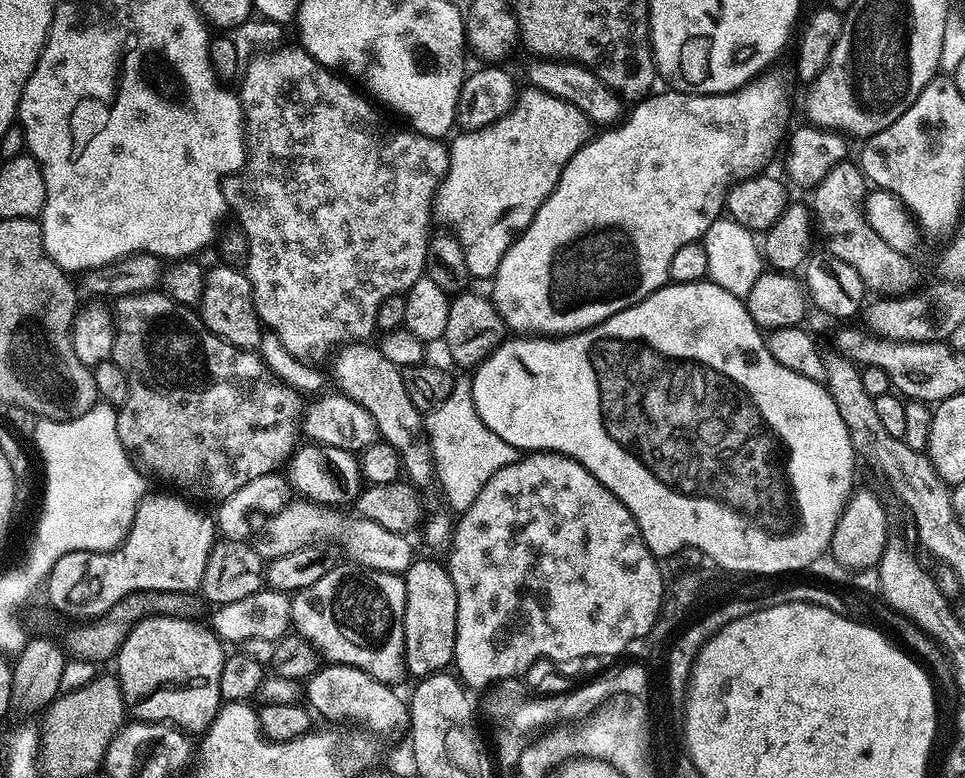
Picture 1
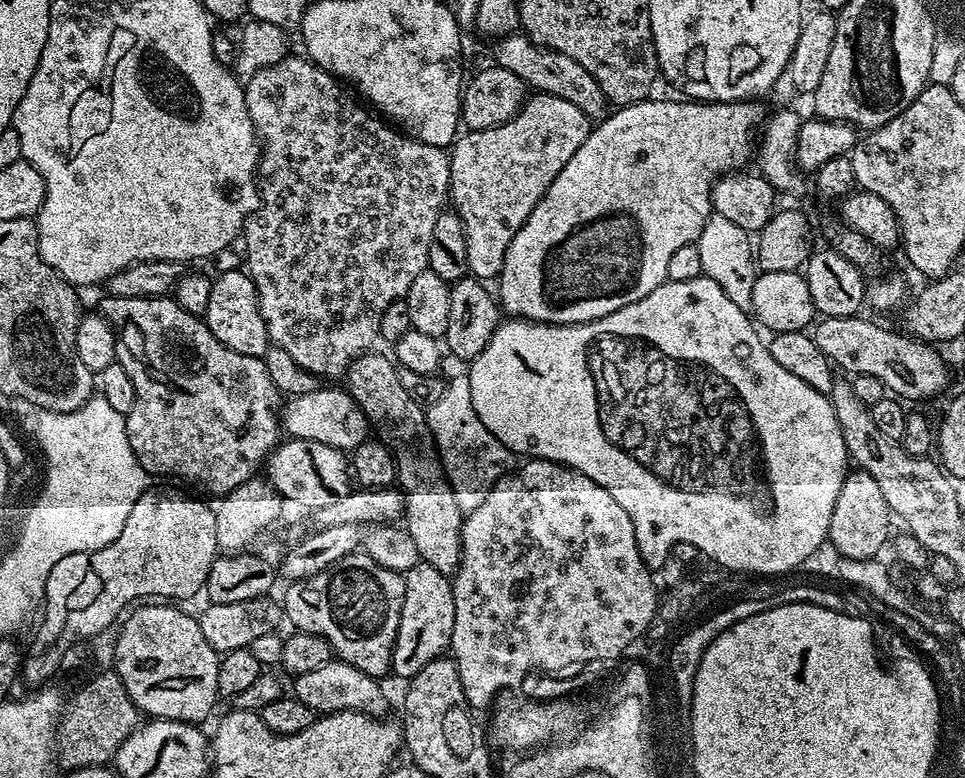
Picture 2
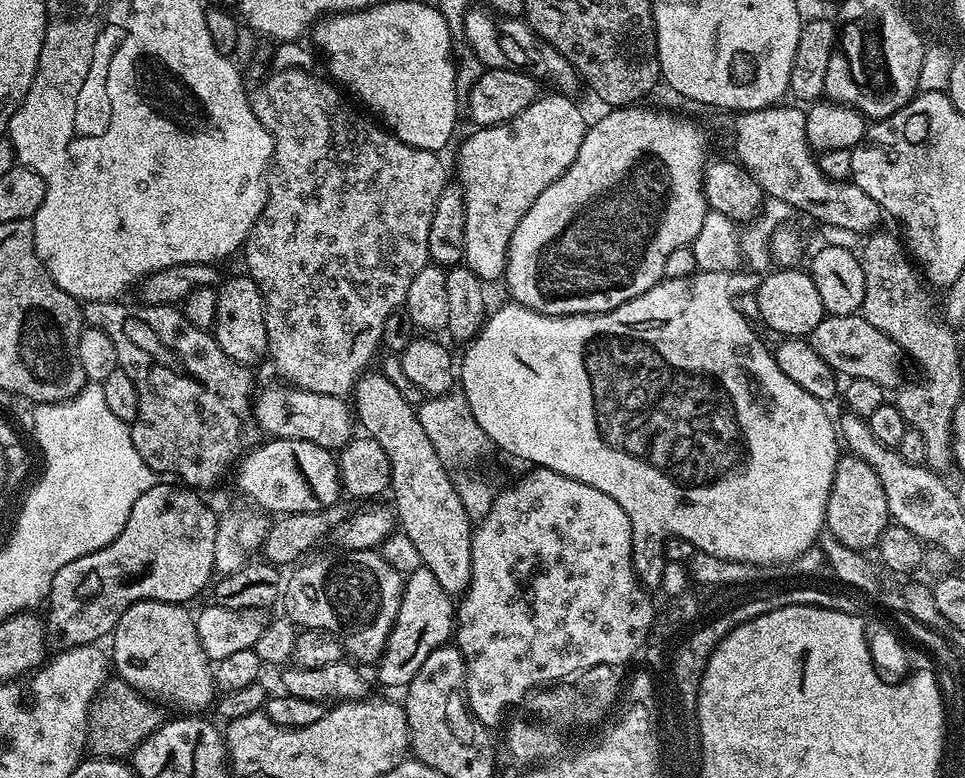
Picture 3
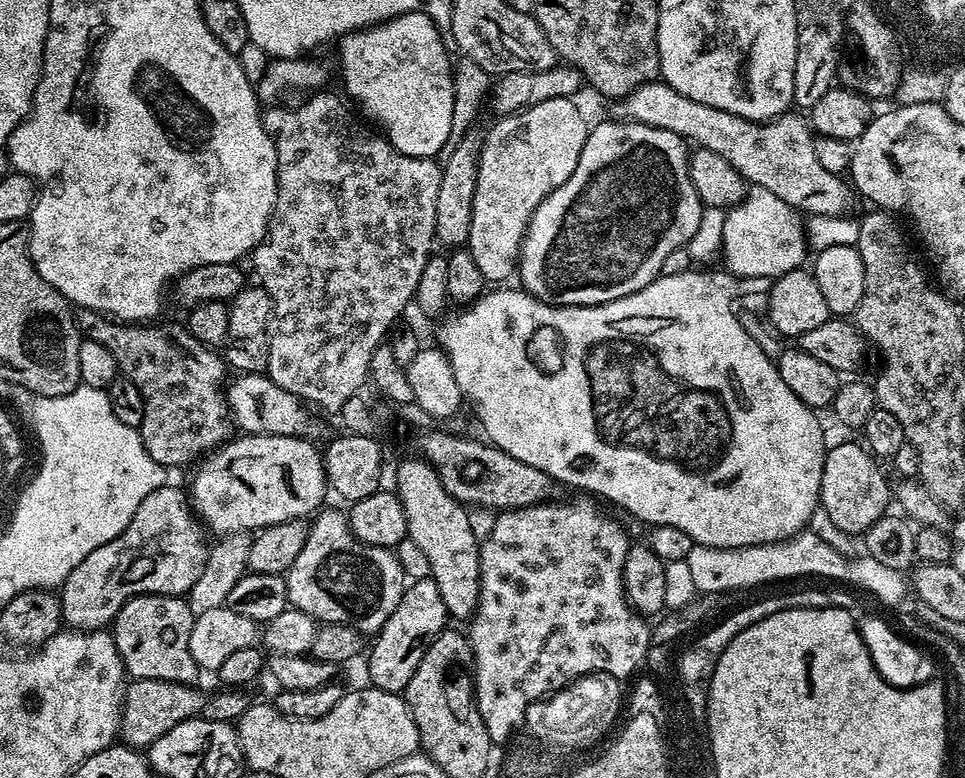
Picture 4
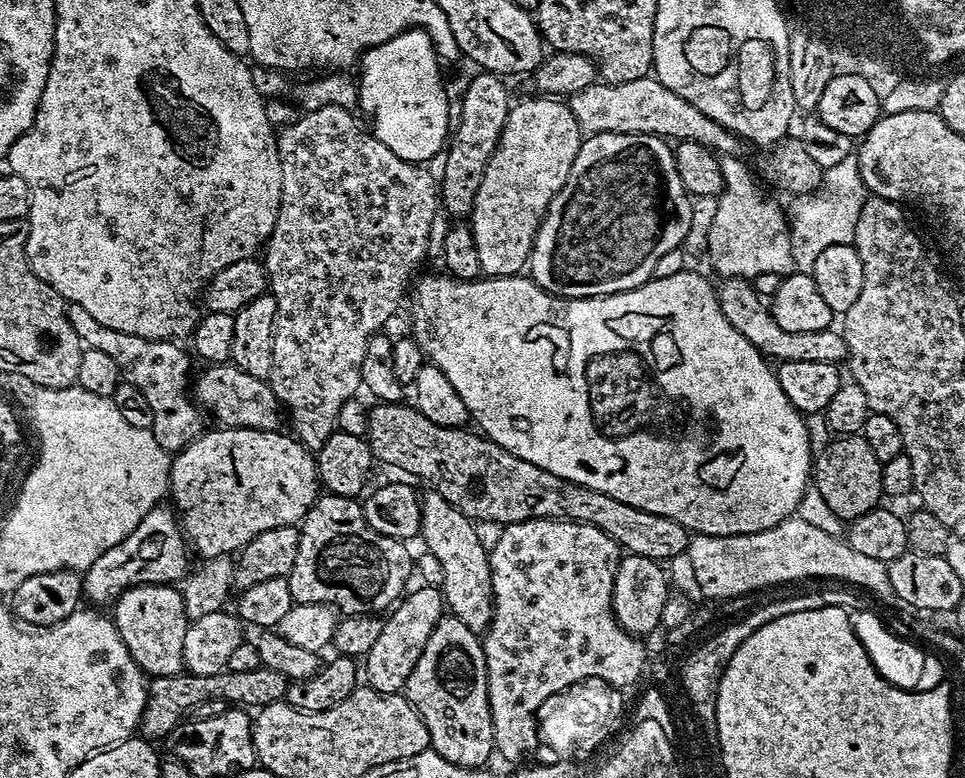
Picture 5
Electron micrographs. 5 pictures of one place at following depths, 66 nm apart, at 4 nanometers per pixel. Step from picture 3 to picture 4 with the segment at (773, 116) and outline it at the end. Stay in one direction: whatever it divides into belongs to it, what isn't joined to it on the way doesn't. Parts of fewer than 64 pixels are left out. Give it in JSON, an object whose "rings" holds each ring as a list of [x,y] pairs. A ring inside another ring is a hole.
{"rings":[[[655,80],[643,84],[630,95],[617,99],[613,104],[611,115],[615,119],[636,121],[642,125],[654,126],[656,129],[670,130],[678,138],[690,141],[693,145],[719,154],[738,170],[741,177],[751,185],[766,188],[775,196],[779,196],[786,204],[810,216],[836,217],[847,215],[854,197],[851,185],[838,174],[827,171],[821,166],[814,151],[814,134],[811,125],[798,116],[799,113],[787,112],[769,121],[752,121],[740,115],[732,115],[717,107],[706,106],[705,103],[694,102],[685,95],[678,94],[669,84]]]}

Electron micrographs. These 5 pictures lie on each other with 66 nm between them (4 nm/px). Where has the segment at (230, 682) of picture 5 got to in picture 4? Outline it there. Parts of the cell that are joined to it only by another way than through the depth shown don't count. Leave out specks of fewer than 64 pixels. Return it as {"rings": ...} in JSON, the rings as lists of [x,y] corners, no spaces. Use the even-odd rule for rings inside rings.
{"rings":[[[133,679],[124,693],[124,711],[122,713],[122,740],[127,747],[137,750],[147,749],[164,732],[174,730],[178,722],[192,720],[201,715],[206,692],[196,684],[179,684],[165,680]]]}

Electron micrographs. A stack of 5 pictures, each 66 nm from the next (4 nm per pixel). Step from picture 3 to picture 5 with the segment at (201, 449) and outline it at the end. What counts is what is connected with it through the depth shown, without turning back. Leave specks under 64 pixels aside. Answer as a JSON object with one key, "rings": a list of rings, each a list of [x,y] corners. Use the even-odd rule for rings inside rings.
{"rings":[[[68,304],[67,309],[68,321],[70,326],[74,326],[74,334],[78,334],[81,345],[110,354],[118,366],[123,383],[133,384],[142,390],[150,406],[152,433],[162,450],[169,454],[181,452],[191,440],[202,435],[206,428],[200,421],[202,412],[188,393],[188,371],[192,368],[193,357],[187,351],[184,353],[179,343],[171,340],[147,340],[134,334],[115,332],[110,330],[110,326],[102,326],[102,322],[95,320],[82,306]]]}

